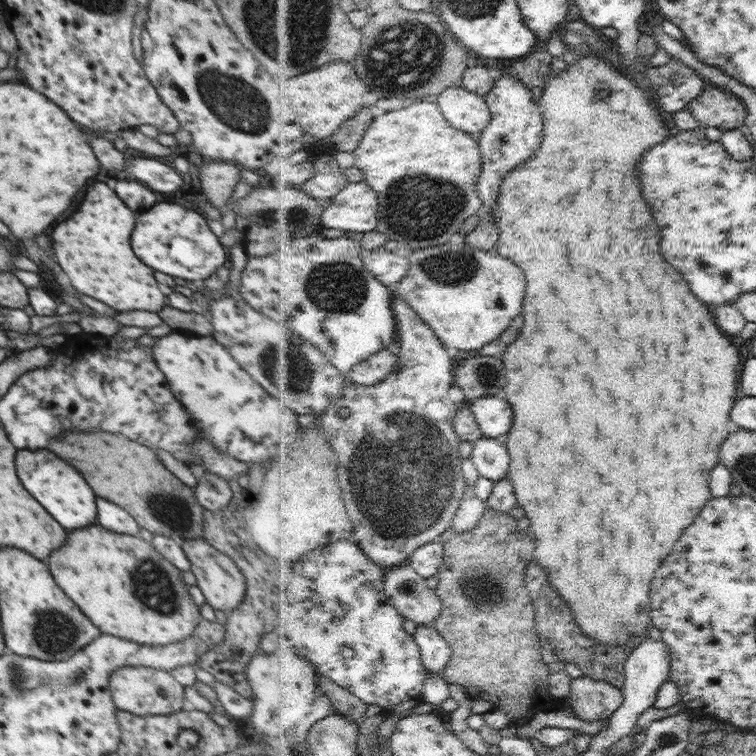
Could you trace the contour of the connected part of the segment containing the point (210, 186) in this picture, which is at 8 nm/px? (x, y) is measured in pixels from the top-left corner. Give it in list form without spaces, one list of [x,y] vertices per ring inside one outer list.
[[[209,160],[198,172],[201,187],[206,198],[214,206],[224,206],[232,196],[234,186],[241,180],[241,167],[228,161]]]

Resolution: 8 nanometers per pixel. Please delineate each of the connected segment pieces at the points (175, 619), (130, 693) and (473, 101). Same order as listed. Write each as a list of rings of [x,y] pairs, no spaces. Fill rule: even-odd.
[[[102,526],[74,530],[66,544],[50,554],[48,566],[55,583],[76,602],[76,606],[80,606],[92,624],[100,628],[101,634],[112,634],[140,645],[164,646],[194,636],[196,626],[202,620],[198,606],[188,593],[190,586],[182,579],[181,570],[164,559],[140,536],[114,534]]]
[[[123,666],[110,675],[109,689],[118,710],[128,711],[135,715],[170,715],[187,708],[185,687],[164,669]]]
[[[450,87],[439,95],[441,109],[460,130],[479,137],[491,125],[493,114],[487,98],[466,87]]]

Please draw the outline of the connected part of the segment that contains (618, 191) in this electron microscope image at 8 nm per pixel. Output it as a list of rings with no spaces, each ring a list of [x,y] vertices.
[[[594,53],[592,55],[580,56],[574,65],[570,65],[564,73],[556,75],[552,79],[548,79],[543,97],[541,98],[540,108],[543,111],[545,118],[545,134],[546,142],[543,143],[540,154],[530,159],[528,164],[521,164],[512,174],[506,177],[501,190],[499,198],[499,206],[493,210],[497,216],[499,227],[502,228],[502,240],[500,240],[500,252],[508,258],[512,258],[516,264],[520,264],[526,274],[528,274],[528,280],[530,280],[530,288],[528,288],[528,302],[526,302],[526,328],[522,330],[520,334],[520,340],[516,344],[512,344],[504,356],[506,360],[506,366],[508,366],[508,386],[506,386],[506,394],[508,394],[508,400],[512,402],[512,406],[516,406],[516,426],[510,434],[510,444],[508,444],[513,461],[509,472],[509,479],[516,488],[517,498],[519,504],[522,506],[527,513],[527,517],[531,521],[531,533],[536,537],[537,548],[536,548],[536,560],[540,565],[548,566],[548,572],[552,574],[551,581],[556,588],[560,591],[560,594],[564,594],[564,598],[567,598],[568,604],[572,606],[575,617],[580,623],[580,627],[584,629],[584,633],[588,637],[594,637],[599,640],[602,644],[628,644],[631,641],[631,637],[638,635],[647,639],[649,637],[650,628],[652,625],[652,595],[654,593],[654,582],[656,578],[656,572],[658,568],[662,566],[662,562],[672,554],[672,550],[676,548],[678,540],[683,537],[683,534],[687,532],[686,528],[695,525],[696,520],[703,514],[704,508],[715,498],[713,494],[713,488],[710,488],[710,482],[712,482],[712,470],[720,464],[720,444],[728,438],[728,422],[730,422],[730,408],[734,406],[736,402],[736,384],[738,384],[738,364],[740,364],[740,354],[736,350],[734,344],[730,344],[724,334],[720,332],[720,326],[714,322],[714,314],[712,310],[706,306],[706,302],[702,302],[690,288],[690,284],[686,282],[684,274],[680,274],[662,254],[662,230],[658,226],[658,220],[654,216],[654,210],[652,206],[646,202],[644,198],[644,192],[642,192],[642,186],[640,186],[640,174],[638,174],[638,164],[642,160],[642,156],[646,152],[650,152],[654,146],[670,140],[670,126],[666,126],[664,118],[662,118],[662,112],[658,110],[661,108],[654,97],[654,94],[648,89],[640,88],[638,82],[634,82],[632,78],[626,78],[620,70],[616,70],[607,59],[604,57],[596,57]]]

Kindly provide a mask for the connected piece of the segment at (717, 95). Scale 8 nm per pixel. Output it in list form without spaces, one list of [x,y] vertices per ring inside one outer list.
[[[710,86],[702,96],[691,102],[688,109],[694,113],[704,130],[715,126],[726,132],[744,124],[744,118],[747,118],[744,105],[734,93],[728,91],[726,94],[719,86]]]

